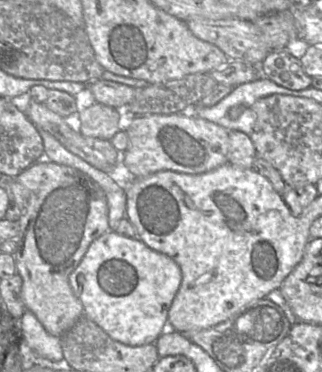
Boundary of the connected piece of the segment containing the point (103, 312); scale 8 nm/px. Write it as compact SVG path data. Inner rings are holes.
M110 231L95 240L89 247L76 270L70 275L70 286L74 295L81 301L84 307L84 315L100 326L113 340L131 347L155 344L157 339L165 333L168 327L168 315L176 294L182 282L182 272L179 265L169 256L156 252L149 248L140 239L131 239Z

